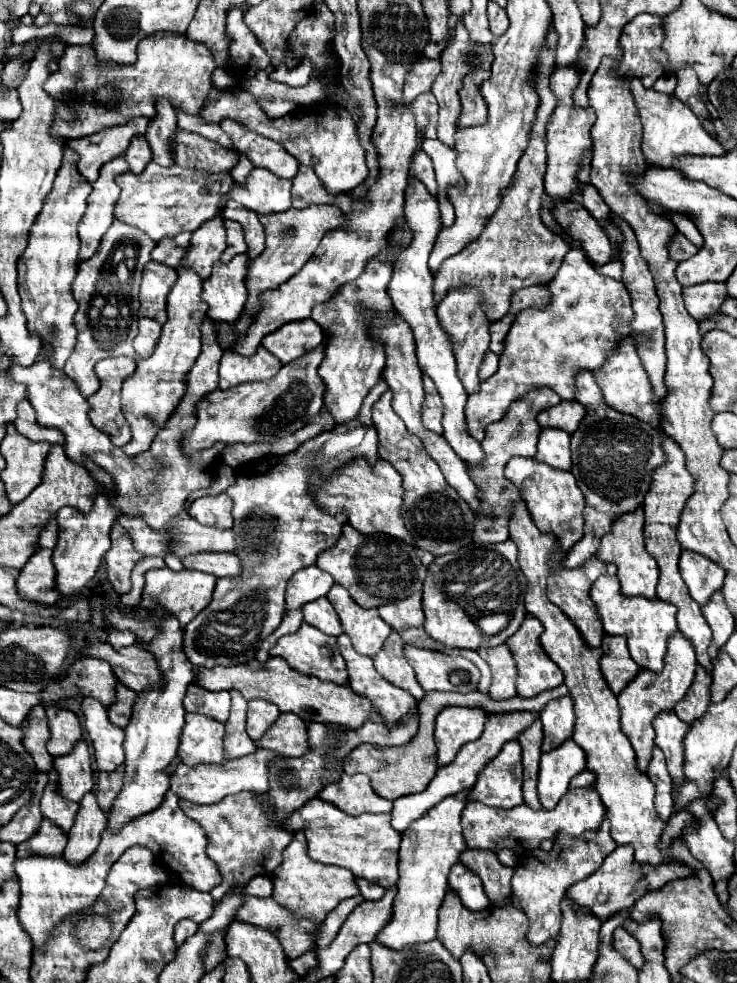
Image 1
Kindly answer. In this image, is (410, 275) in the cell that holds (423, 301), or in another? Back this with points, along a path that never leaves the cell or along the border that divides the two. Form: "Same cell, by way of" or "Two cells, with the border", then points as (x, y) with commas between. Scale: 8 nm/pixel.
Same cell, by way of (424, 300)

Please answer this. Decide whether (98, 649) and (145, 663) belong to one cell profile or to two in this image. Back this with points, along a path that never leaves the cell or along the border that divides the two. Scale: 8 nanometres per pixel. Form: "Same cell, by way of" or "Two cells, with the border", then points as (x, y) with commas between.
Same cell, by way of (137, 663)

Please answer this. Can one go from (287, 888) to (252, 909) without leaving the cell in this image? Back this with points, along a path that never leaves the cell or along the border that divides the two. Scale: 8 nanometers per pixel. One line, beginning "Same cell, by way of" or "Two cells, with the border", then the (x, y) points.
Two cells, with the border (272, 896), (280, 905), (283, 905), (286, 909), (289, 909), (297, 918), (308, 918), (314, 920), (316, 923), (319, 924)

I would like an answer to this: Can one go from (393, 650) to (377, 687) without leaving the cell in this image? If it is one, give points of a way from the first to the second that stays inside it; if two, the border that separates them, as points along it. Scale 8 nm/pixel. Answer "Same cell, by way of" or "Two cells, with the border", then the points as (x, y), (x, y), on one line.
Two cells, with the border (372, 657), (377, 672), (387, 682), (394, 684), (397, 688), (406, 690), (418, 701)

